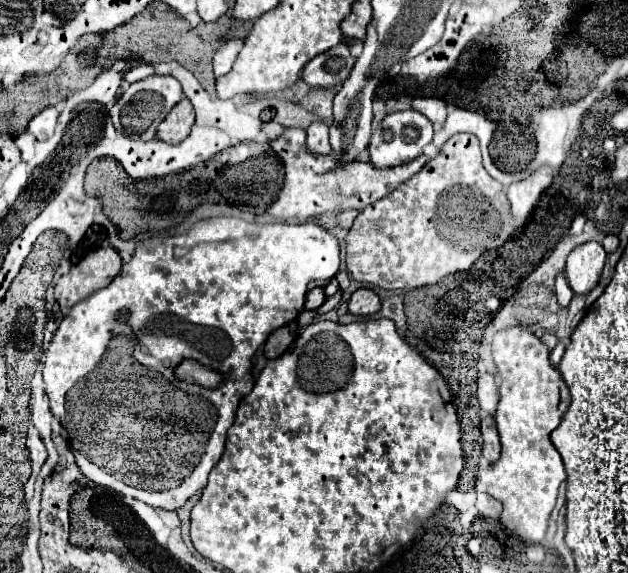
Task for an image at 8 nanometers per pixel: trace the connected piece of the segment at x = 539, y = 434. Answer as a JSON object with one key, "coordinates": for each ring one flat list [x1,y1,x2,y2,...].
{"coordinates":[[524,327,498,331,492,341,492,353,502,377,500,403,494,415,502,441,502,455,496,463,478,473,476,489,502,503,500,523,508,531,524,541,540,543,556,505,558,487,566,479,562,457,554,449,550,433,560,425,570,405,570,393,560,371,550,365,548,347,532,331]]}

